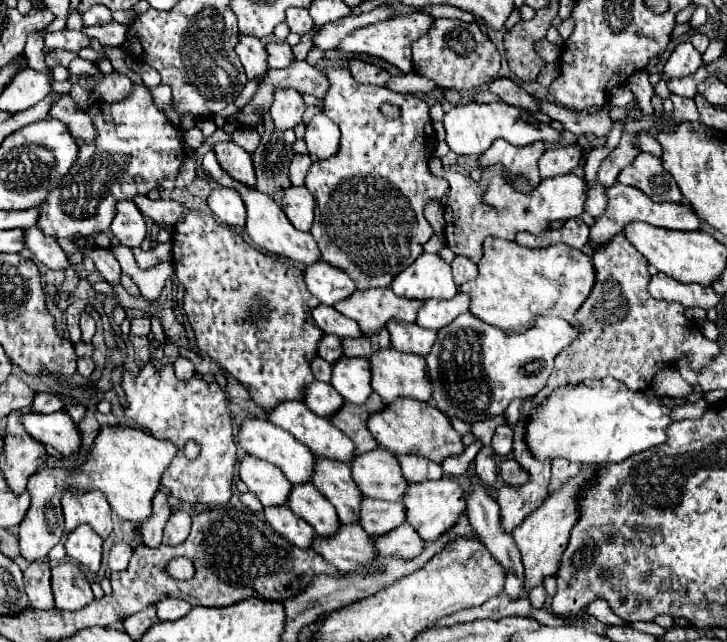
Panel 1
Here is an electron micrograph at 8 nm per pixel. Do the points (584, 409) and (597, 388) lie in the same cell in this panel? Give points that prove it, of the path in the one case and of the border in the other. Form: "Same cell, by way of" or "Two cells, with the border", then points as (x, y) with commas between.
Same cell, by way of (594, 399)

